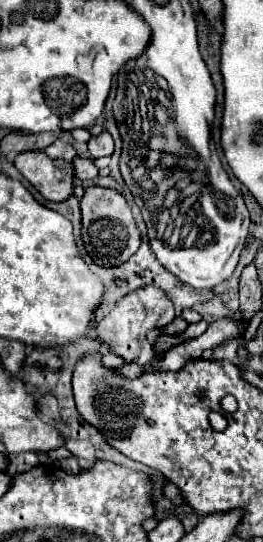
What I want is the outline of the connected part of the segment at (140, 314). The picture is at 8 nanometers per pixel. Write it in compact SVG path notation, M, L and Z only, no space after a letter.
M143 287L141 291L135 291L133 295L121 299L121 303L117 303L117 307L99 323L97 339L109 353L121 357L125 365L137 363L139 367L143 367L155 355L151 343L147 341L147 331L151 331L157 325L171 323L173 317L175 317L173 303L167 299L167 295L157 291L157 287Z

